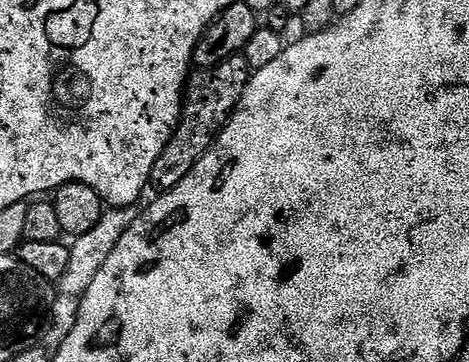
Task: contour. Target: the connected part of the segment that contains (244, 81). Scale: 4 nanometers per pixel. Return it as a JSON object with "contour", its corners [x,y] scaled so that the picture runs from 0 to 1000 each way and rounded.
{"contour":[[[505,152],[437,191],[412,188],[401,207],[401,232],[392,238],[392,296],[384,304],[384,337],[375,343],[362,395],[337,428],[328,448],[328,472],[320,472],[320,511],[333,528],[369,522],[429,445],[452,409],[452,392],[475,356],[488,323],[503,309],[503,287],[529,238],[533,188],[516,152]]]}

